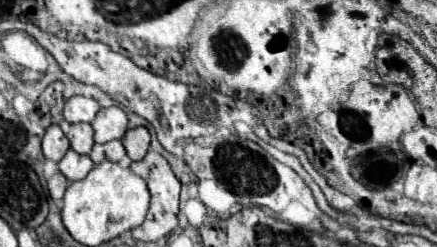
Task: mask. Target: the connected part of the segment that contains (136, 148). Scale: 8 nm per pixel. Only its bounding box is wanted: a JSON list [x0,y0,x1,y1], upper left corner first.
[123,126,149,162]

